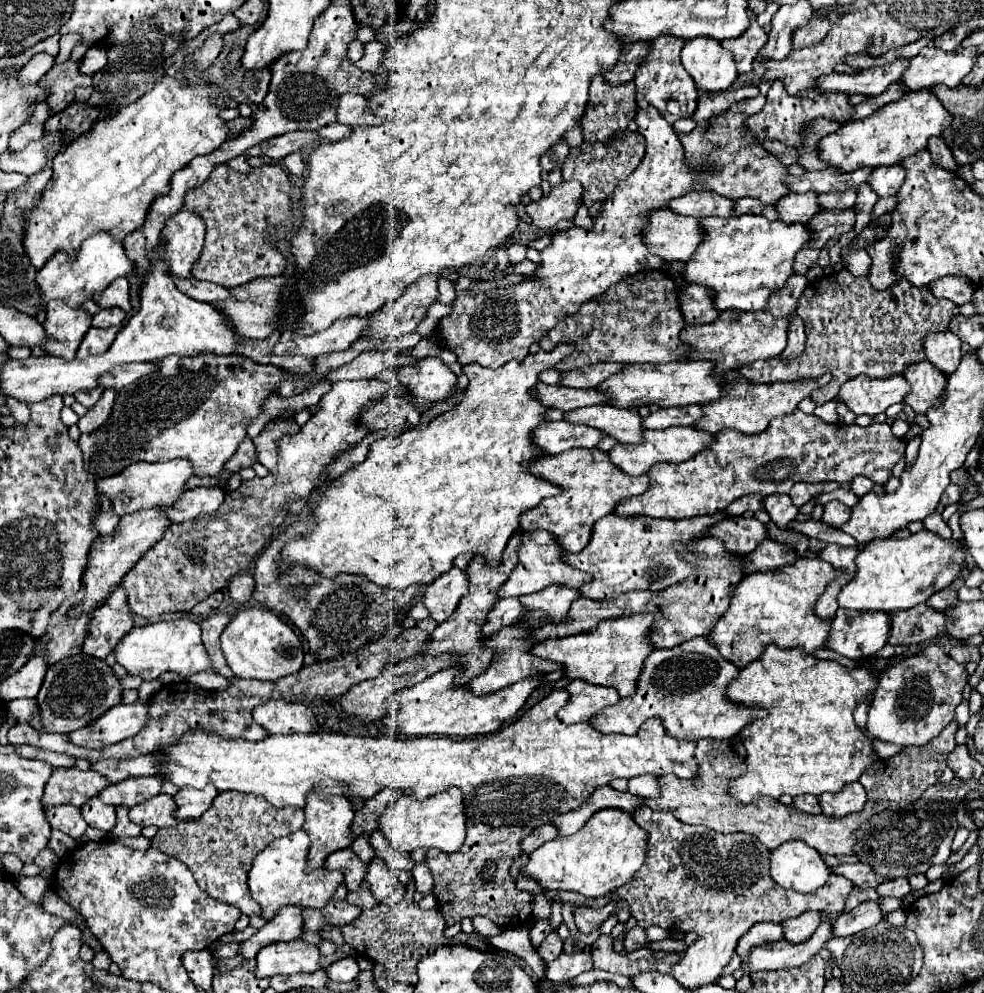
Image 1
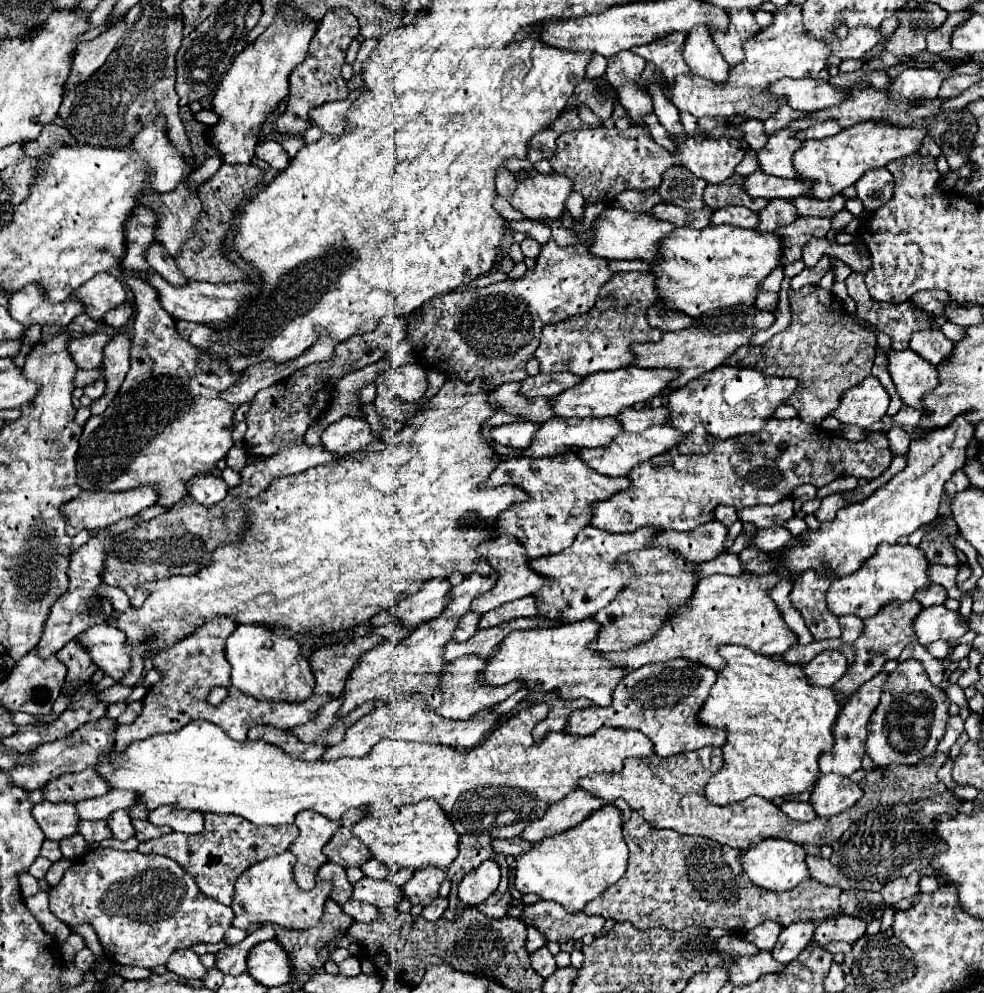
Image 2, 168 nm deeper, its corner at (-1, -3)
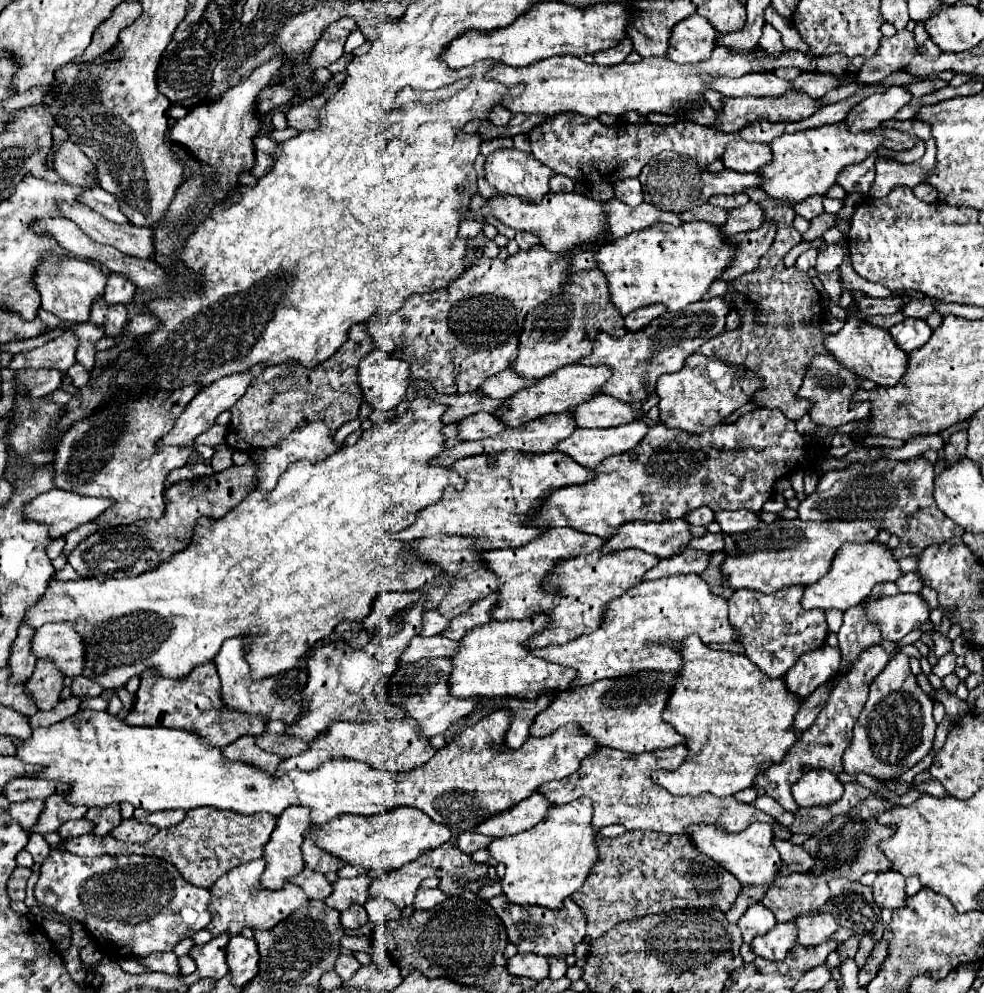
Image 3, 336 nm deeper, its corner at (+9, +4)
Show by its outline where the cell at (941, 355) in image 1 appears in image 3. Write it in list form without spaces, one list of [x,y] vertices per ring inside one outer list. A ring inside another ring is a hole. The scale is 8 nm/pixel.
[[[904,319],[902,323],[890,327],[890,335],[902,351],[910,353],[930,339],[932,329],[922,319]]]

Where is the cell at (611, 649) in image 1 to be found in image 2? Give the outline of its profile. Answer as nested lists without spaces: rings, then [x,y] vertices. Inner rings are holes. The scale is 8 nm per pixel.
[[[592,618],[570,622],[558,628],[534,628],[516,630],[500,644],[498,652],[490,656],[484,668],[484,682],[490,686],[502,686],[512,680],[524,680],[530,690],[560,690],[564,698],[590,698],[598,706],[610,706],[612,692],[626,672],[618,664],[610,664],[600,652],[588,650],[588,646],[598,638],[598,622]]]

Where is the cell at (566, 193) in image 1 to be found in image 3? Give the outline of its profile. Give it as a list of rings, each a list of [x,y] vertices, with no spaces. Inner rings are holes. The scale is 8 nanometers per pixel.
[[[498,149],[492,155],[486,157],[484,163],[484,179],[496,187],[502,195],[518,195],[520,199],[538,203],[550,189],[548,189],[548,181],[552,177],[552,169],[546,167],[544,163],[540,163],[538,159],[534,159],[530,153],[522,153],[518,149]]]

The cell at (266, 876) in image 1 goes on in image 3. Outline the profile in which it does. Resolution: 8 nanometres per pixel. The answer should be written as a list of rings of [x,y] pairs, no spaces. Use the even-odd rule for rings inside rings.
[[[254,859],[250,863],[238,865],[234,871],[228,871],[212,885],[212,889],[210,889],[212,899],[210,899],[210,907],[208,907],[212,911],[212,923],[208,925],[208,931],[214,937],[218,937],[222,933],[238,935],[238,933],[242,933],[244,927],[272,929],[274,925],[284,921],[288,915],[292,915],[296,909],[306,907],[308,897],[304,895],[304,891],[300,891],[300,887],[290,882],[285,884],[282,889],[266,889],[266,891],[258,891],[256,895],[252,895],[252,889],[258,885],[262,871],[264,871],[264,859]]]

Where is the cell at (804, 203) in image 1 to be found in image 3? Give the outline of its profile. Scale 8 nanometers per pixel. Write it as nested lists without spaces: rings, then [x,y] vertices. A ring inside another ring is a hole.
[[[750,201],[744,207],[732,209],[728,213],[728,219],[726,219],[724,227],[720,227],[720,233],[724,237],[732,237],[736,233],[752,231],[752,229],[756,229],[756,227],[762,225],[762,217],[764,217],[762,207],[758,203],[754,203],[754,201]]]

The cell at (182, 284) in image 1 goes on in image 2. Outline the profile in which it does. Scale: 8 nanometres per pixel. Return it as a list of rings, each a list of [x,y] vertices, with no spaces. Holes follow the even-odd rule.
[[[154,242],[154,244],[150,246],[150,250],[148,250],[148,254],[146,254],[146,260],[148,260],[148,264],[150,264],[166,282],[170,282],[170,284],[174,284],[174,286],[184,286],[184,284],[188,284],[186,276],[180,274],[174,258],[172,258],[170,254],[166,254],[166,250],[164,250],[158,242]]]

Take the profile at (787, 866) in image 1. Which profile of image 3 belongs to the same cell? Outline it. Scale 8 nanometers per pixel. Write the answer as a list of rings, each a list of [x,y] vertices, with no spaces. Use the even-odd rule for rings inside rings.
[[[752,823],[746,831],[740,833],[728,833],[716,825],[696,825],[696,827],[688,827],[684,835],[694,843],[698,851],[702,851],[714,863],[730,871],[742,885],[750,885],[750,883],[762,885],[762,883],[772,883],[776,879],[780,867],[780,855],[772,843],[774,833],[768,823]]]

